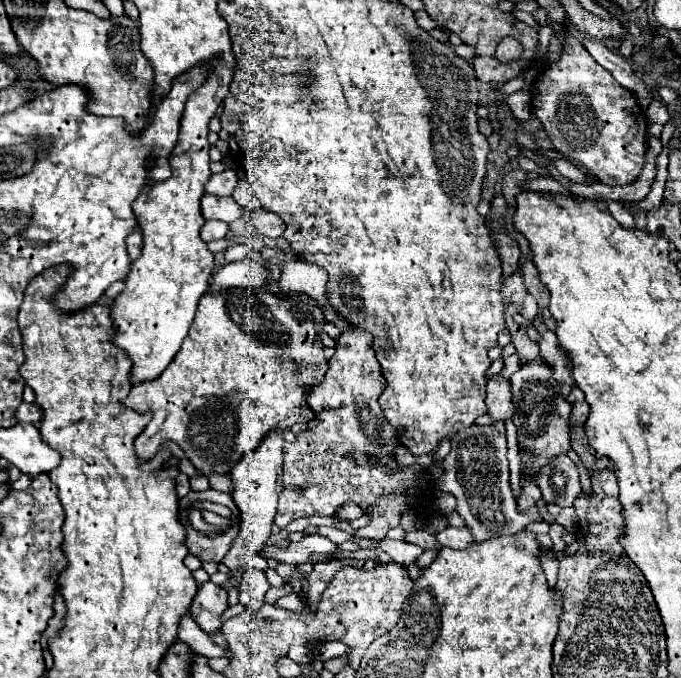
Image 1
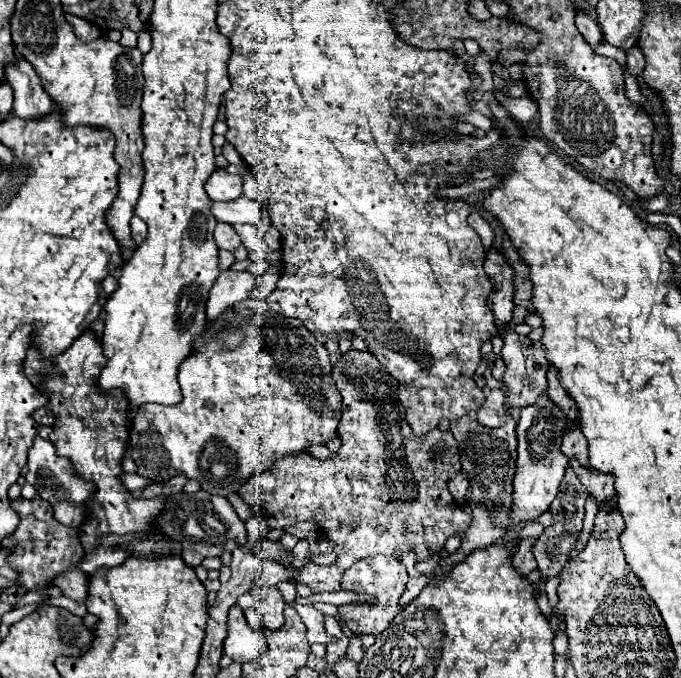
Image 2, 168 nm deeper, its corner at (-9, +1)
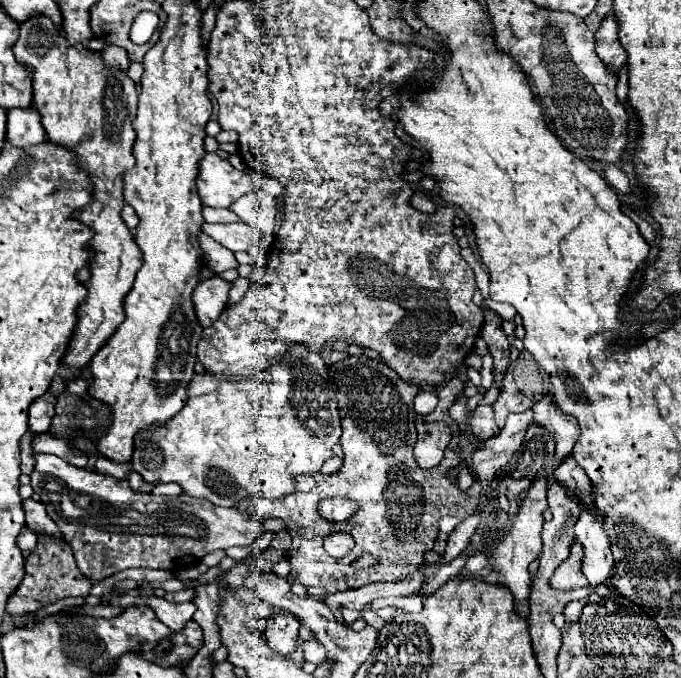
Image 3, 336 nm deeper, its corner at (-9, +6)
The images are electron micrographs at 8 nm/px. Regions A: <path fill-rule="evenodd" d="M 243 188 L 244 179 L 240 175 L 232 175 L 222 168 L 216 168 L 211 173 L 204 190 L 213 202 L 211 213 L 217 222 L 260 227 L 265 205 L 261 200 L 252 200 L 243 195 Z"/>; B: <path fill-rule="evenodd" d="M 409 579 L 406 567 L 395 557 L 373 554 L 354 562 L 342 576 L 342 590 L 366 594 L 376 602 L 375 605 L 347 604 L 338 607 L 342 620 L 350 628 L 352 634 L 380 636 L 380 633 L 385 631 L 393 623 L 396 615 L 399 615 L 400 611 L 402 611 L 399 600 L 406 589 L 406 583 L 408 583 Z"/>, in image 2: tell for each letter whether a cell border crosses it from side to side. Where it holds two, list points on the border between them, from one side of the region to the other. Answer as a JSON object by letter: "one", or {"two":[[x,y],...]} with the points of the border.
{"A":{"two":[[242,195],[231,200],[213,202]]},"B":"one"}

